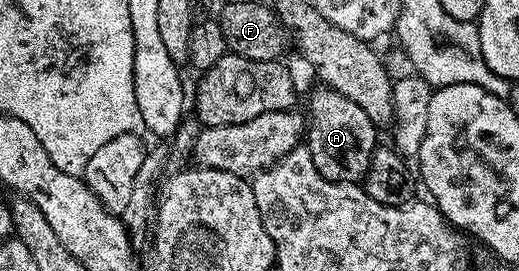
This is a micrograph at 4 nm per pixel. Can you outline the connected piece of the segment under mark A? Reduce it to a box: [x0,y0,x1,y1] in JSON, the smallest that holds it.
[306,85,378,184]

